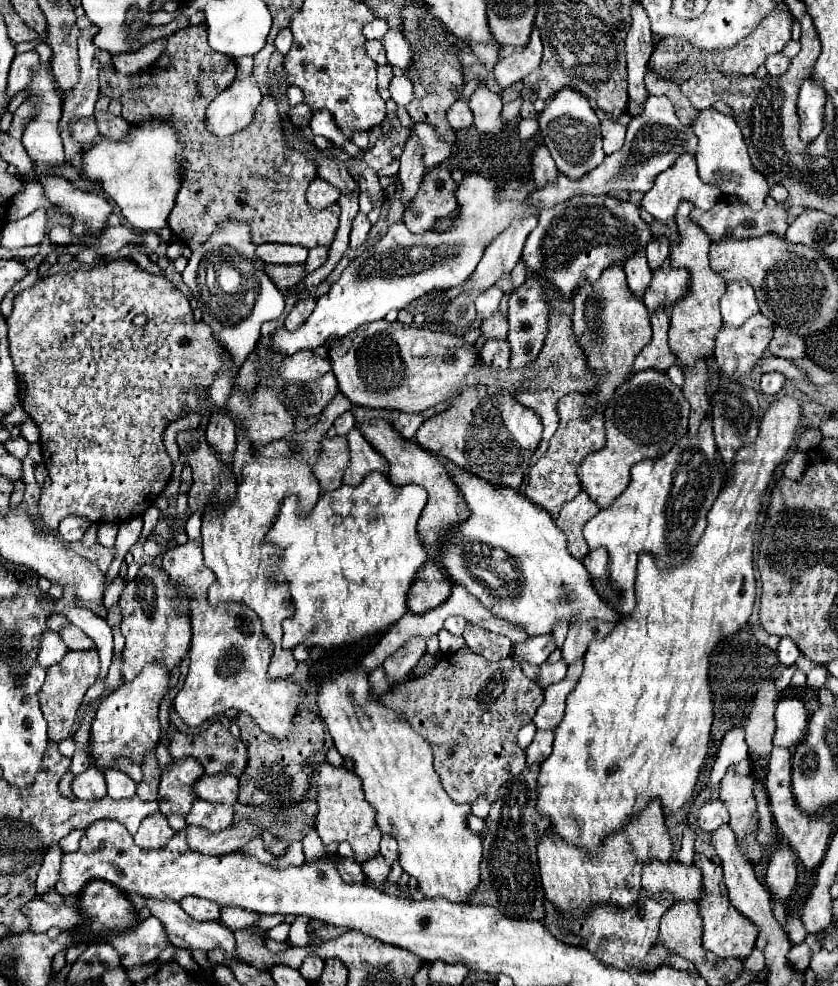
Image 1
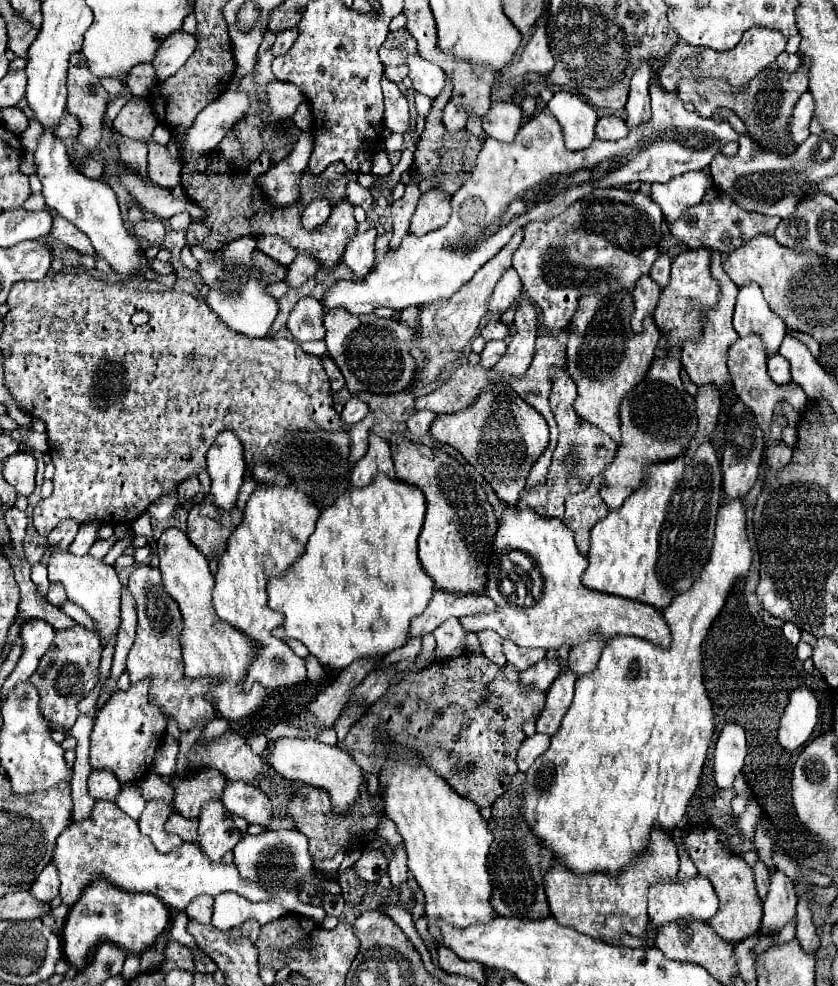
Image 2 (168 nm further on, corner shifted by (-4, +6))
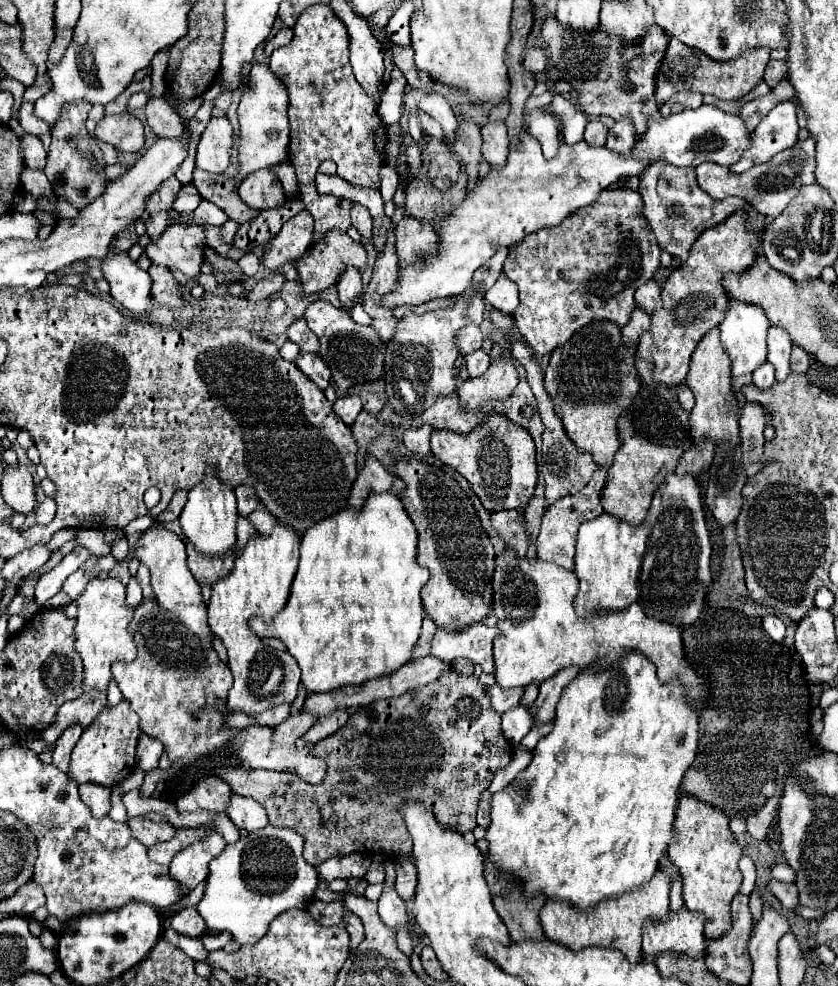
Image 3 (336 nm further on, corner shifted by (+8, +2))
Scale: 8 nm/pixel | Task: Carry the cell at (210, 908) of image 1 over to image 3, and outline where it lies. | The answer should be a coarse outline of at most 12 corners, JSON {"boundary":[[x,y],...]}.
{"boundary":[[191,906],[171,918],[171,928],[189,938],[207,932],[199,912]]}

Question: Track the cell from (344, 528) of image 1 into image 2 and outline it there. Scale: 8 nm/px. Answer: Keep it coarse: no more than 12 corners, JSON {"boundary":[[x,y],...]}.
{"boundary":[[377,474],[267,580],[327,668],[407,640],[425,496]]}

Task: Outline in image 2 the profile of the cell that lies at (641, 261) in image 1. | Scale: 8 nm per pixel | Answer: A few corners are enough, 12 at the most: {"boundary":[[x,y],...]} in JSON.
{"boundary":[[643,274],[633,290],[631,328],[641,332],[659,300],[659,284]]}

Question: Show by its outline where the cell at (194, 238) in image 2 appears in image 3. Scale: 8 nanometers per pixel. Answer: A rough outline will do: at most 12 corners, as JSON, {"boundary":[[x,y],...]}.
{"boundary":[[173,224],[145,254],[153,264],[197,280],[201,226]]}

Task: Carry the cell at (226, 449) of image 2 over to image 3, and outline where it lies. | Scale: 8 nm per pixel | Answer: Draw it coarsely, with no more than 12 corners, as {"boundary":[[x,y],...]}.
{"boundary":[[207,480],[179,516],[185,540],[205,556],[235,546],[233,490]]}

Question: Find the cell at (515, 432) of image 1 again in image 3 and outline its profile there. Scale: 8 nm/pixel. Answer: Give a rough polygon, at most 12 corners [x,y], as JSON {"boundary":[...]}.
{"boundary":[[503,416],[433,430],[431,452],[489,510],[523,512],[537,486],[531,434]]}

